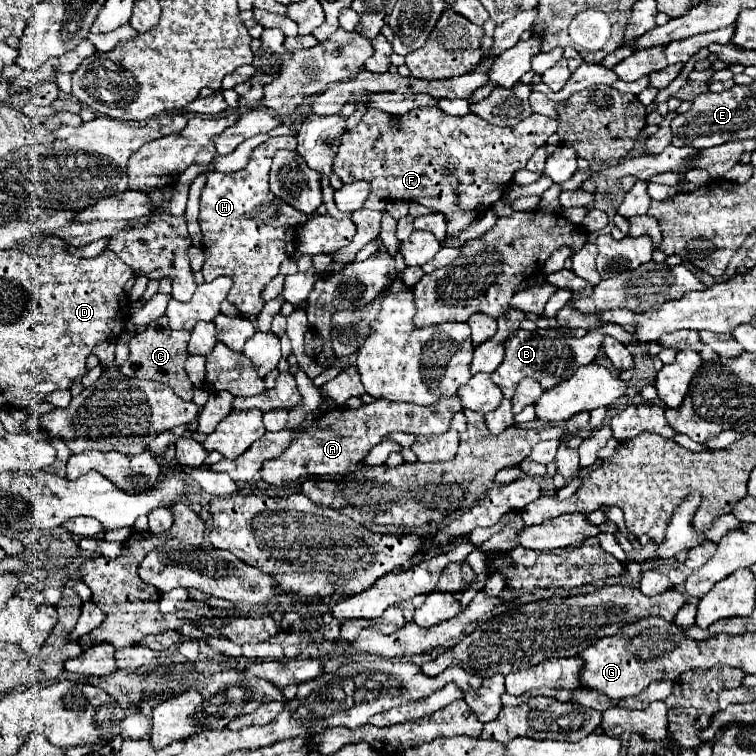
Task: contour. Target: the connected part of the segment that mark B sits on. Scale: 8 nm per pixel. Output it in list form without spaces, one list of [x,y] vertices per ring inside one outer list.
[[[618,324],[598,327],[598,329],[590,331],[588,335],[584,335],[580,339],[562,335],[556,329],[542,329],[542,335],[518,329],[504,343],[506,345],[506,357],[504,357],[502,365],[490,377],[502,389],[506,399],[514,397],[518,381],[522,381],[524,377],[534,377],[542,385],[542,389],[552,389],[558,383],[570,379],[570,375],[574,375],[578,367],[584,367],[584,365],[588,365],[588,363],[592,363],[596,359],[596,355],[600,353],[600,347],[602,347],[602,337],[613,337],[623,344],[636,340],[634,335],[624,331]]]

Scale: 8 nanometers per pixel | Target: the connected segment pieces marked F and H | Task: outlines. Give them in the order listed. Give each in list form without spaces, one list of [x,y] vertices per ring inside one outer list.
[[[368,107],[362,121],[342,135],[340,153],[334,161],[334,173],[344,183],[368,181],[370,193],[378,195],[384,201],[416,201],[430,209],[444,213],[447,218],[446,238],[458,235],[466,225],[470,225],[478,215],[488,211],[502,193],[512,183],[512,175],[518,169],[524,169],[528,159],[536,153],[538,147],[544,147],[548,137],[556,133],[558,123],[546,115],[530,115],[514,127],[488,125],[482,117],[468,113],[464,117],[452,117],[436,107],[414,109],[404,117],[404,127],[394,129],[390,125],[392,115]]]
[[[286,135],[266,139],[254,149],[250,163],[242,171],[210,171],[206,175],[206,185],[200,197],[198,223],[204,233],[202,251],[206,255],[202,275],[206,281],[212,281],[220,275],[230,275],[234,279],[228,301],[238,307],[242,317],[256,317],[262,311],[264,287],[278,275],[280,263],[290,259],[296,251],[296,227],[308,221],[302,211],[286,205],[284,201],[278,201],[278,197],[274,197],[268,189],[268,171],[278,149],[296,149],[296,137]]]

